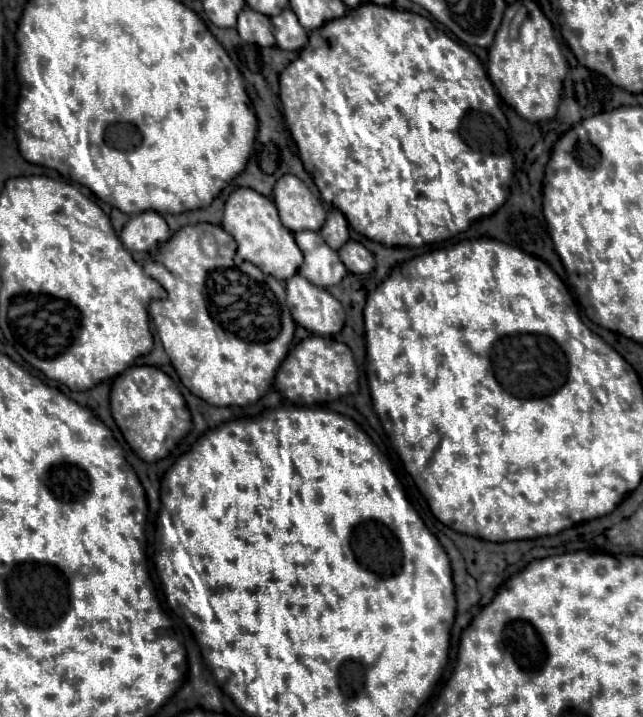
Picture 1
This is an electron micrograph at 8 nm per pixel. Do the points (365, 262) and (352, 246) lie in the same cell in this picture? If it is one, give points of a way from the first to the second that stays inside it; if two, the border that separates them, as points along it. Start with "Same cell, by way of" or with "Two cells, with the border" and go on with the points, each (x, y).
Same cell, by way of (364, 263), (356, 260)

